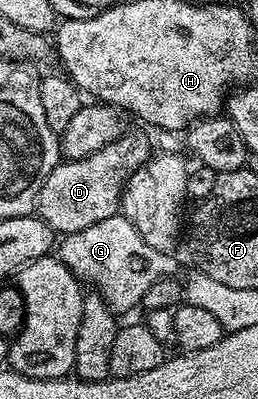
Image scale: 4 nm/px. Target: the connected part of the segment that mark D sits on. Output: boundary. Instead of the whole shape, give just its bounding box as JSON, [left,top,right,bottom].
[35,134,153,236]

